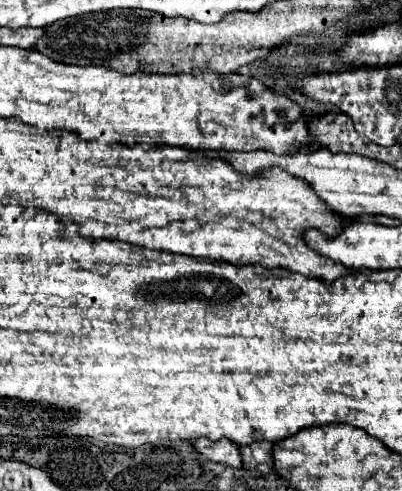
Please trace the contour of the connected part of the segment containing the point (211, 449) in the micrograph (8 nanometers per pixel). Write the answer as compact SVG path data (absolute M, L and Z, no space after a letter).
M196 439L196 449L210 461L228 465L228 467L242 467L240 463L240 445L230 443L228 439L220 439L220 441L212 441L212 439Z

